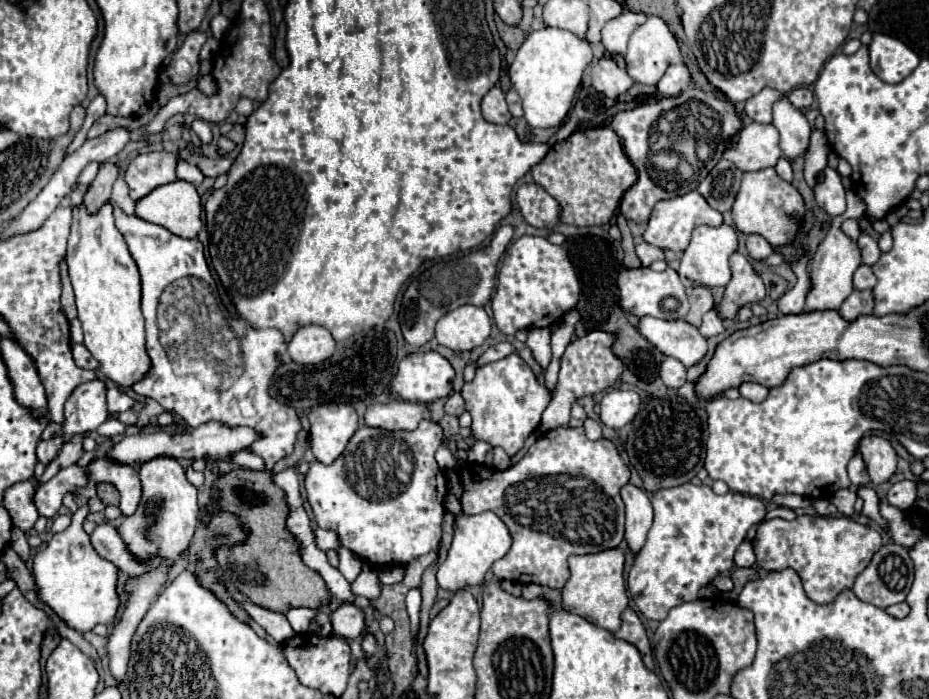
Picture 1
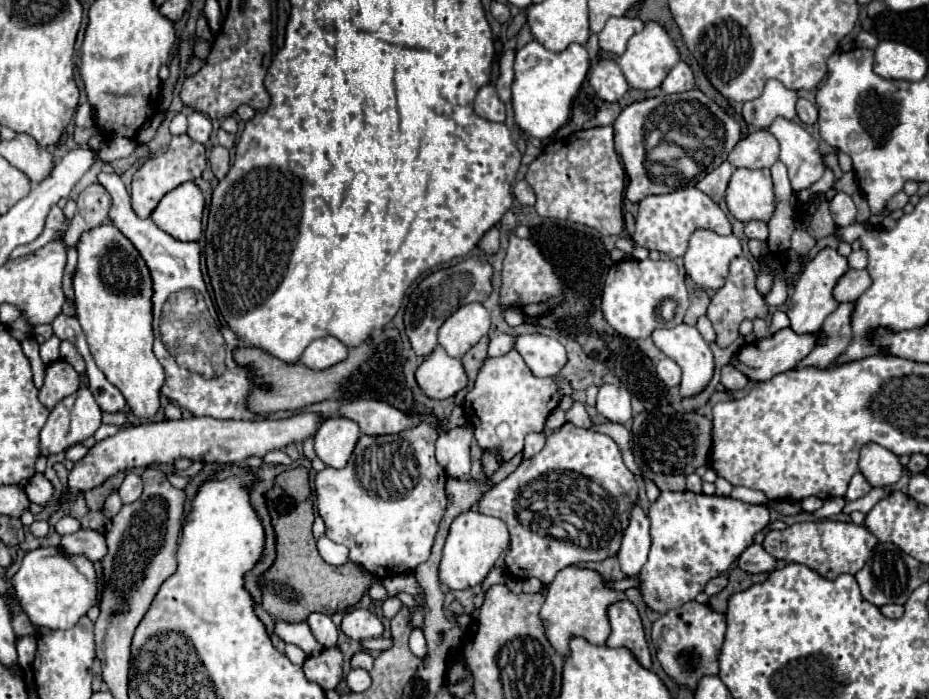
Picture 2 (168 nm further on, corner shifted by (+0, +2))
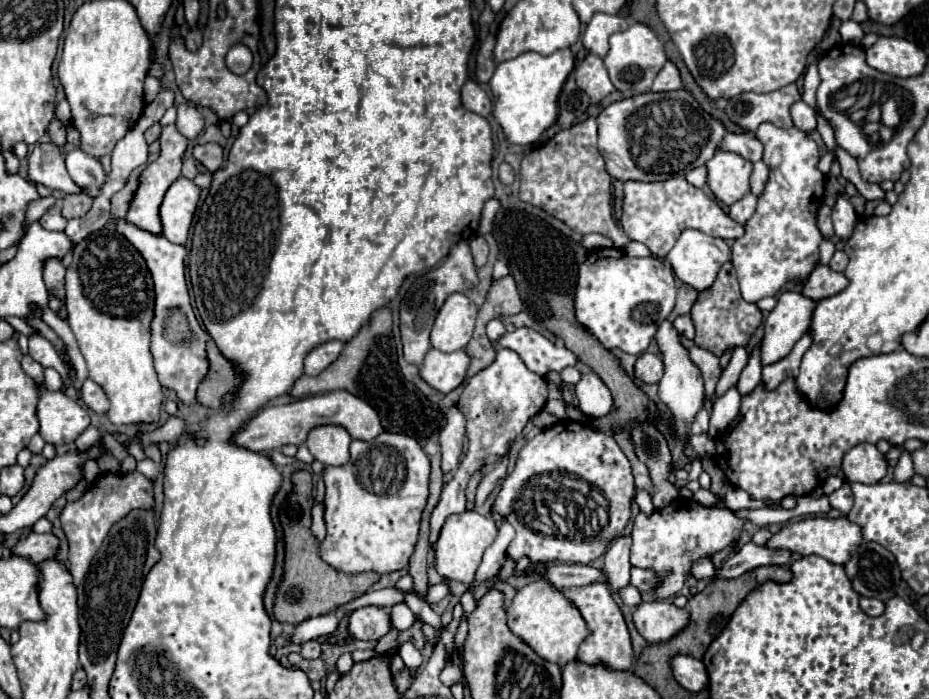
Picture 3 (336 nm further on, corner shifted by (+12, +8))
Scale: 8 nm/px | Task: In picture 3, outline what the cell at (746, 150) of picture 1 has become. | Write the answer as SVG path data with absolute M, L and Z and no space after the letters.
M728 132L722 138L720 148L728 150L728 152L734 152L734 154L740 154L742 158L750 160L752 164L762 160L762 150L764 150L760 140L752 132L744 132L744 134L730 134Z

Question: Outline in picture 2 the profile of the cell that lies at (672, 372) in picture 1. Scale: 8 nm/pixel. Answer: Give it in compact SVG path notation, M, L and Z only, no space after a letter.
M662 358L662 360L658 362L658 366L656 366L656 374L658 374L658 378L660 378L668 388L672 388L672 386L678 386L678 384L680 384L682 370L680 370L680 366L678 366L672 358Z

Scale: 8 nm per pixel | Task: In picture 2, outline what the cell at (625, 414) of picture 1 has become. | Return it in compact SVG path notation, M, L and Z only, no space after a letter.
M604 384L600 386L598 398L596 398L596 410L606 420L624 424L632 418L632 406L630 406L630 392L622 386Z

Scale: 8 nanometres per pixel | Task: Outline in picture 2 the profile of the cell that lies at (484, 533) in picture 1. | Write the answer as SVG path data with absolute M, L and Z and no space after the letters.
M468 510L456 516L450 526L450 534L444 544L444 556L440 562L440 582L450 590L466 590L482 582L494 568L494 562L508 548L510 534L504 520L480 514L478 510Z

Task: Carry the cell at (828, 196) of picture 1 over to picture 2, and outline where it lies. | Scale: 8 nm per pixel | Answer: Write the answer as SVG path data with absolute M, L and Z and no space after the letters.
M838 192L828 204L830 204L830 214L838 226L848 226L854 222L856 206L848 194Z

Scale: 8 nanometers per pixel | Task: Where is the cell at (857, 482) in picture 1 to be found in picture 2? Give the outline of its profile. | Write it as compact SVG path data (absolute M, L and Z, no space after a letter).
M856 472L850 480L850 486L848 486L848 492L846 492L846 500L856 500L856 498L862 498L866 496L868 492L872 490L872 486L868 484L868 480L862 476L862 472Z

